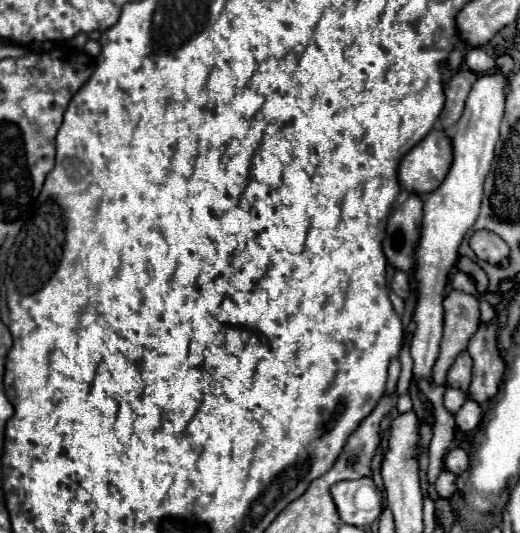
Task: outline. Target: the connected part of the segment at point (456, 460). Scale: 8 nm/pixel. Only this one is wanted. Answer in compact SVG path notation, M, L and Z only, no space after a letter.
M460 446L452 448L452 450L448 450L448 454L444 458L444 466L446 466L446 470L450 470L450 472L454 472L458 476L458 474L466 472L468 466L470 466L468 454Z

